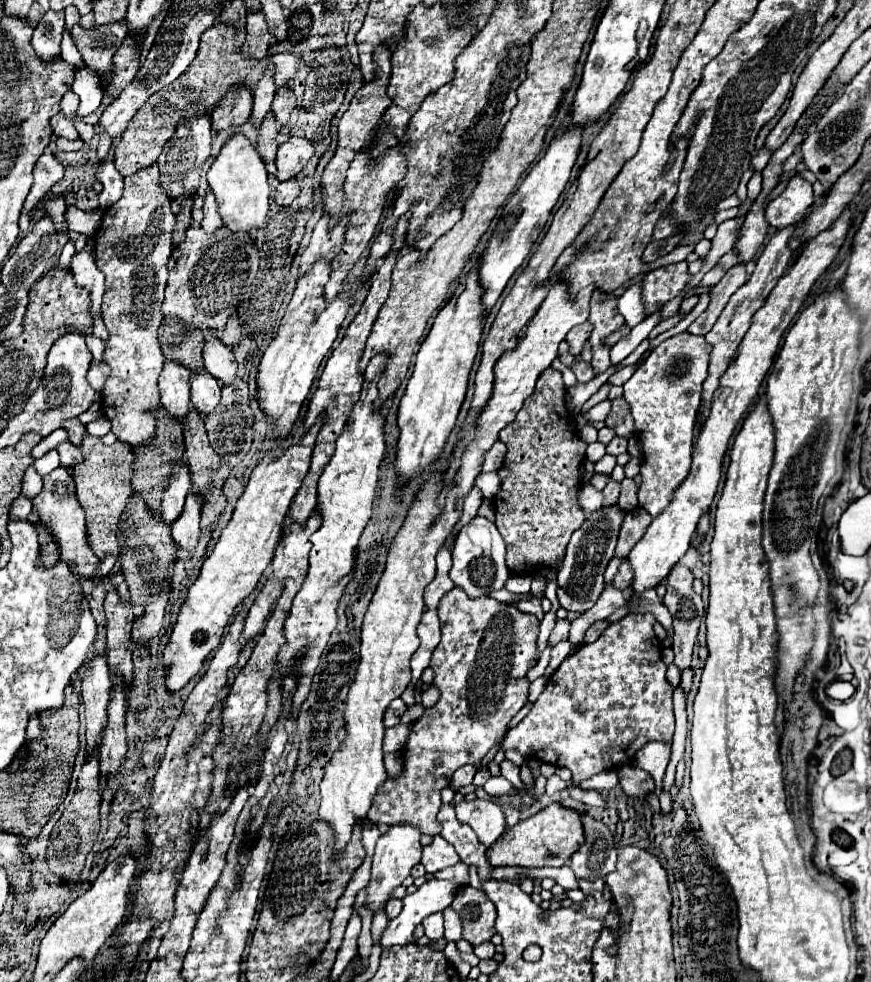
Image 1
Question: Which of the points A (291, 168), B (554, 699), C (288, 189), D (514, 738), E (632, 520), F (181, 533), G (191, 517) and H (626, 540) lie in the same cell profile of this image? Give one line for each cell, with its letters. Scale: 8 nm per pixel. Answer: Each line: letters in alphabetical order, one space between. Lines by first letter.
A
B D
C
E H
F G

